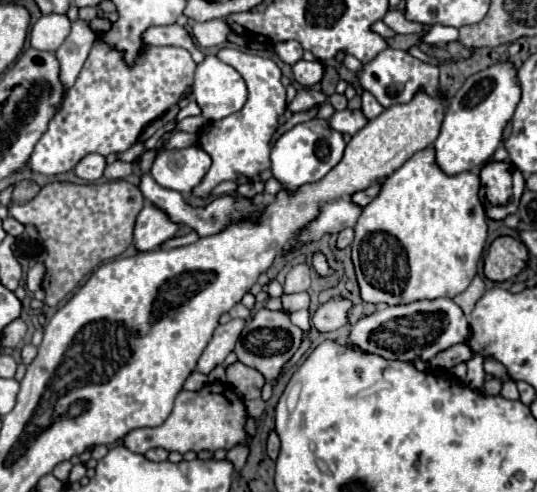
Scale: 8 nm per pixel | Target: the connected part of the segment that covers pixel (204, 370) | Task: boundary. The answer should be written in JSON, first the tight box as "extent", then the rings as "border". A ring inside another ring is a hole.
{"extent":[197,320,245,374],"border":[[[229,320],[227,324],[215,330],[211,342],[207,344],[207,348],[203,350],[197,362],[197,368],[201,374],[209,374],[215,366],[223,364],[227,354],[235,348],[235,342],[239,340],[243,328],[245,328],[245,320]]]}

